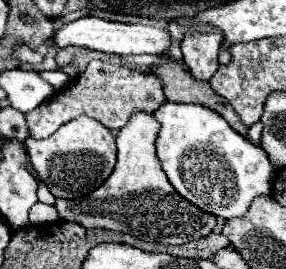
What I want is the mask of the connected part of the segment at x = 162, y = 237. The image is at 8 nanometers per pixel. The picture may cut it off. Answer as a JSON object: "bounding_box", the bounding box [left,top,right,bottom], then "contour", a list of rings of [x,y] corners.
{"bounding_box":[56,111,218,245],"contour":[[[142,111],[138,115],[132,115],[126,127],[122,127],[116,135],[118,159],[112,175],[104,181],[102,187],[86,197],[74,201],[56,199],[60,219],[74,221],[84,227],[124,231],[130,235],[138,235],[142,241],[166,245],[182,245],[210,235],[210,231],[218,227],[218,219],[214,219],[214,215],[202,211],[200,207],[194,207],[170,185],[166,173],[162,171],[162,165],[158,163],[158,155],[154,149],[156,137],[158,119],[154,119],[154,113]]]}

